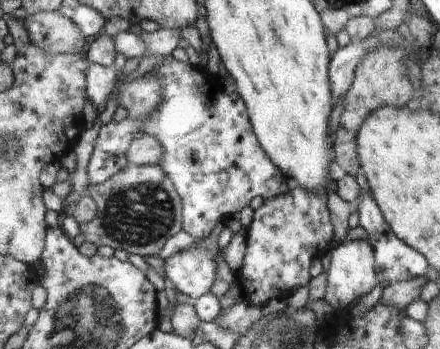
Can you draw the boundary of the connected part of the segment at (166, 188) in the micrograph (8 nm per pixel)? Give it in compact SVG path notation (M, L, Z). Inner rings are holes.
M160 164L127 165L99 185L88 185L97 213L89 223L79 223L85 241L101 247L123 249L131 255L156 259L157 253L183 228L183 201Z

